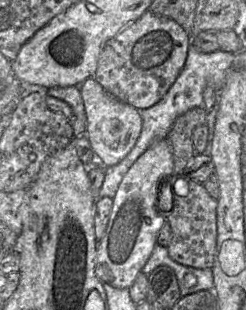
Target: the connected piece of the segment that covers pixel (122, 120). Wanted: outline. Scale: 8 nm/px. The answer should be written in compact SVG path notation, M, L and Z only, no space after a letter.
M93 77L87 78L79 90L87 118L86 137L92 150L105 168L116 165L132 150L141 134L140 111L109 94Z

